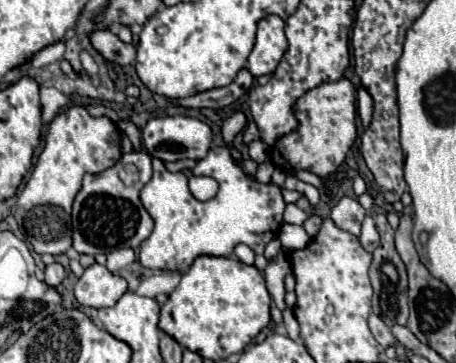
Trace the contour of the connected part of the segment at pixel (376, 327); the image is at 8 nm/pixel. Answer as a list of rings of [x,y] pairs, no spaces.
[[[370,315],[368,317],[368,325],[370,325],[370,331],[374,335],[374,339],[382,345],[382,347],[394,347],[396,345],[396,339],[394,335],[390,333],[390,327],[384,325],[384,321],[378,317],[378,315]]]

